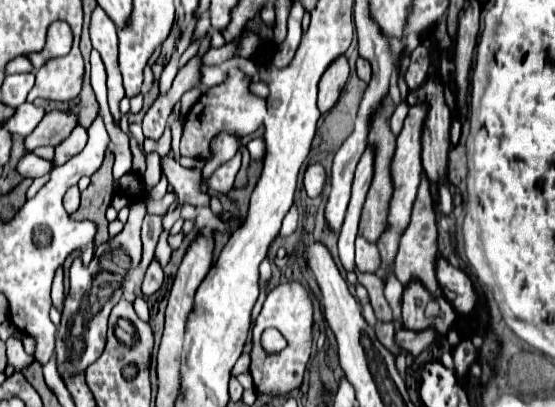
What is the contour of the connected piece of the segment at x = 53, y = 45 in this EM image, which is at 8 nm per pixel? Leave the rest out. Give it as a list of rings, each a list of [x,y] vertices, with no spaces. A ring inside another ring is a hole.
[[[53,22],[49,26],[49,30],[47,30],[45,48],[41,52],[37,52],[37,54],[29,54],[29,58],[35,64],[35,68],[41,68],[51,58],[67,56],[71,52],[71,44],[73,44],[71,28],[65,22]]]

